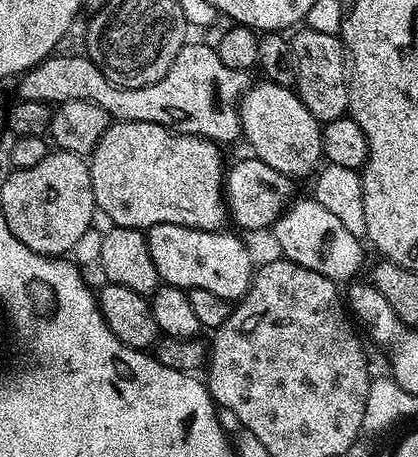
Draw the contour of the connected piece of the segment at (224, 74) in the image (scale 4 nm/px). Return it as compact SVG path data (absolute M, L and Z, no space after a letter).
M188 41L182 46L180 53L176 53L168 73L164 73L164 77L160 77L160 81L156 81L152 85L118 87L114 83L110 83L108 77L104 77L102 70L85 54L61 55L61 53L55 53L42 63L37 63L17 80L19 83L16 95L18 99L31 99L51 105L68 101L92 101L96 105L100 105L100 109L107 111L111 120L114 121L159 123L161 127L169 127L171 131L179 135L198 135L202 139L212 140L213 143L227 145L226 143L234 143L237 139L243 138L242 118L238 108L246 90L252 85L250 78L251 76L247 72L228 69L228 65L224 65L224 61L220 61L217 50L211 44L209 47L206 43Z

